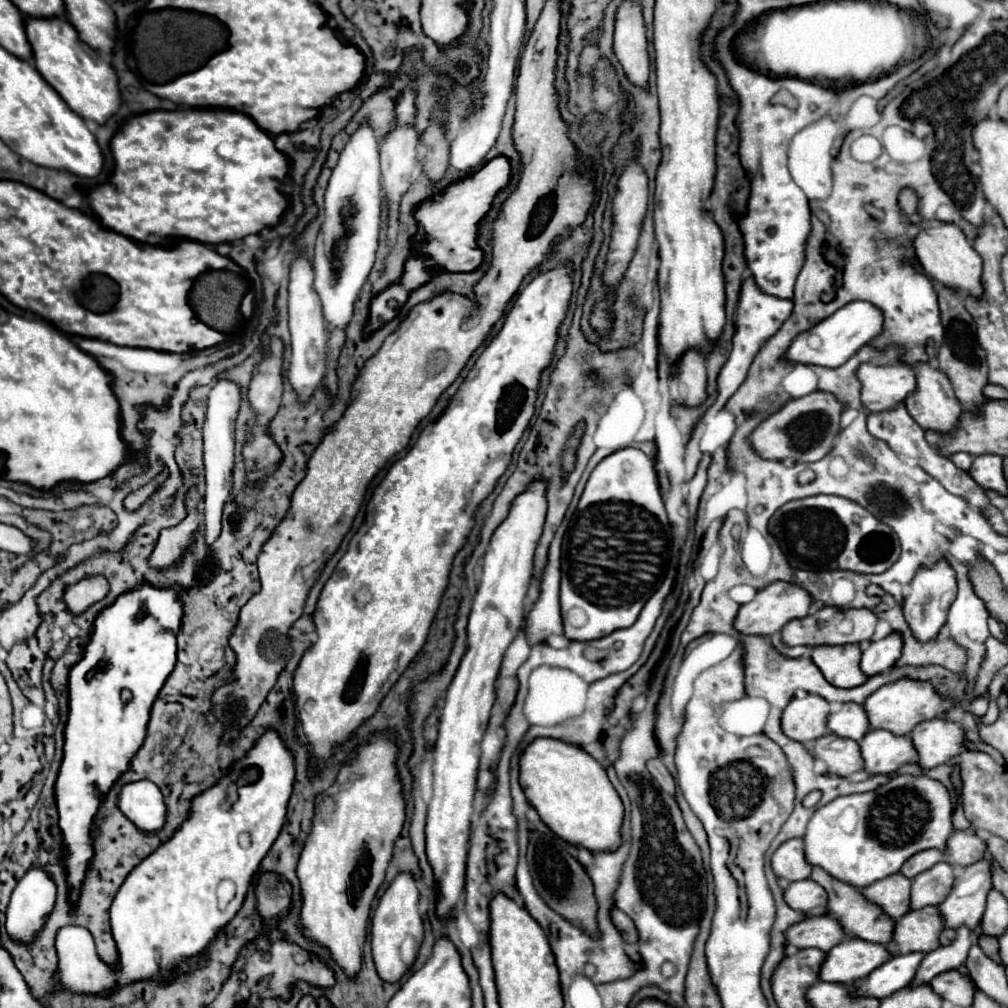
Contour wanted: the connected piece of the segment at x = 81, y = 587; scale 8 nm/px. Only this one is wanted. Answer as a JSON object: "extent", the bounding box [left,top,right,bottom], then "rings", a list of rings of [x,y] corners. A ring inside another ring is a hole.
{"extent":[65,575,109,615],"rings":[[[97,575],[91,579],[83,579],[77,585],[67,587],[65,591],[65,603],[69,607],[71,613],[81,615],[85,613],[93,603],[105,599],[105,595],[109,593],[109,583],[105,577]]]}

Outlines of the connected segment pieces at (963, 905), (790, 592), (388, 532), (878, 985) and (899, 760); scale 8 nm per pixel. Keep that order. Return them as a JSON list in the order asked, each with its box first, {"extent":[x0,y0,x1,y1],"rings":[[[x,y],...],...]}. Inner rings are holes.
[{"extent":[939,861,991,929],"rings":[[[977,861],[963,867],[961,875],[953,883],[951,893],[939,905],[945,925],[951,929],[961,925],[975,929],[981,921],[985,899],[991,889],[991,861]]]},{"extent":[735,581,813,635],"rings":[[[775,581],[775,583],[767,585],[765,589],[761,589],[753,601],[741,605],[739,615],[735,619],[735,627],[743,635],[775,635],[791,619],[809,615],[811,605],[813,605],[813,601],[811,601],[811,593],[807,593],[807,589],[803,589],[801,585],[795,585],[795,583]]]},{"extent":[293,261,571,765],"rings":[[[571,261],[559,263],[559,267],[535,275],[533,281],[519,293],[503,329],[479,355],[445,413],[421,431],[413,449],[403,459],[393,463],[385,479],[373,491],[363,525],[351,539],[347,553],[341,557],[331,579],[321,591],[321,599],[313,615],[319,639],[303,655],[293,679],[299,717],[297,735],[303,743],[313,745],[313,757],[321,765],[333,753],[335,745],[349,739],[353,731],[377,711],[381,699],[407,669],[409,659],[421,651],[427,637],[427,627],[431,627],[439,601],[447,589],[453,559],[465,545],[475,525],[475,505],[483,503],[493,493],[491,489],[507,471],[515,445],[535,415],[541,371],[553,361],[559,325],[565,321],[571,293]],[[361,589],[367,589],[365,603],[357,601],[357,593]]]},{"extent":[857,953,925,997],"rings":[[[905,953],[903,957],[891,957],[887,963],[877,967],[863,981],[857,981],[857,995],[869,997],[889,997],[891,993],[907,987],[911,977],[915,977],[915,969],[925,953]]]},{"extent":[859,729,917,775],"rings":[[[873,729],[859,741],[859,745],[867,773],[889,775],[895,773],[901,765],[917,761],[915,745],[911,745],[909,735],[895,737],[885,729]]]}]

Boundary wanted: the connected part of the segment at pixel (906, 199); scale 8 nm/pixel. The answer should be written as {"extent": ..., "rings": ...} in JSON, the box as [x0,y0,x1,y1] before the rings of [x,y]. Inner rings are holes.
{"extent":[899,189,917,215],"rings":[[[905,189],[905,191],[899,195],[899,205],[901,205],[901,211],[903,211],[905,215],[915,215],[917,195],[915,195],[911,189]]]}

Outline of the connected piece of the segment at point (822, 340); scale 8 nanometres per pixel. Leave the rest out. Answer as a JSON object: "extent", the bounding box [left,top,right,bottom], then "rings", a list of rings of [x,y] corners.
{"extent":[787,301,883,367],"rings":[[[853,301],[835,311],[831,317],[817,323],[813,329],[801,333],[789,347],[787,359],[803,365],[815,363],[823,367],[839,367],[849,357],[853,357],[863,345],[873,341],[881,331],[883,331],[883,311],[869,301]]]}

